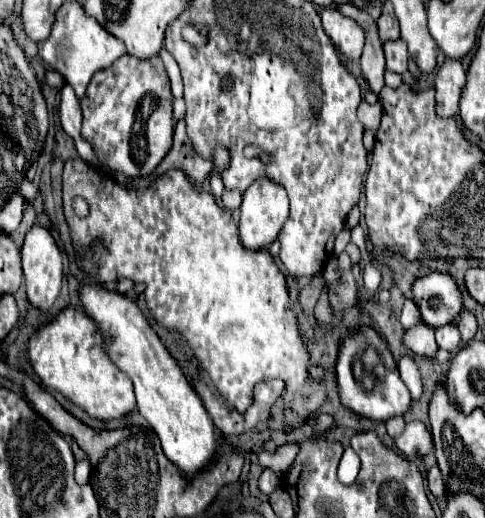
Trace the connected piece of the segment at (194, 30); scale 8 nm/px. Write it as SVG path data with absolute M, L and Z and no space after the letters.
M195 25L195 27L185 27L185 29L183 29L183 37L185 37L191 45L201 45L201 43L205 43L205 39L207 39L207 29L205 29L205 27L199 27L199 25Z

